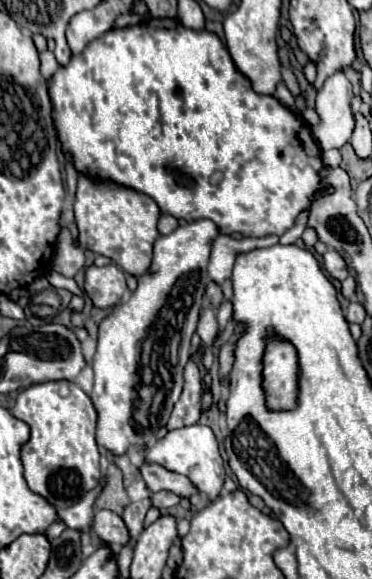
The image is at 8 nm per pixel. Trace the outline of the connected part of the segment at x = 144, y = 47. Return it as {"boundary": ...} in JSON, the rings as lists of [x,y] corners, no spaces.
{"boundary":[[[150,19],[146,23],[138,23],[126,29],[110,29],[102,37],[90,41],[80,55],[74,55],[68,65],[60,67],[48,79],[48,93],[52,101],[52,119],[58,141],[62,145],[62,153],[72,157],[72,165],[78,173],[86,175],[92,181],[112,181],[120,187],[134,189],[144,193],[156,201],[162,213],[174,215],[176,219],[184,221],[198,221],[198,219],[212,219],[220,233],[242,233],[244,237],[258,237],[258,235],[282,235],[286,229],[294,225],[294,219],[300,211],[308,209],[316,191],[322,189],[320,183],[320,169],[324,167],[320,159],[320,147],[310,135],[306,123],[288,111],[278,99],[270,95],[258,95],[252,91],[246,77],[238,75],[226,47],[222,41],[210,31],[192,31],[186,29],[176,19]]]}

